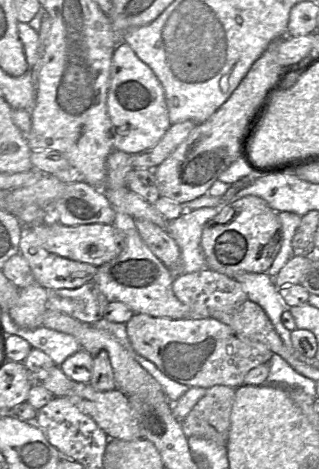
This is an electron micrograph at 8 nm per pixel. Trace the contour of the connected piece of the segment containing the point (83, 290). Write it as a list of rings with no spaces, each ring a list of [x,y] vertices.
[[[95,281],[77,289],[48,290],[48,309],[65,313],[85,323],[96,323],[104,317],[110,303]]]

